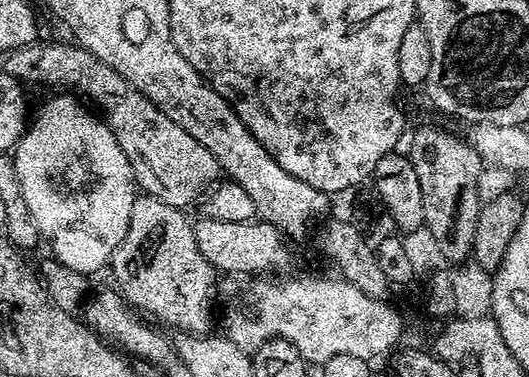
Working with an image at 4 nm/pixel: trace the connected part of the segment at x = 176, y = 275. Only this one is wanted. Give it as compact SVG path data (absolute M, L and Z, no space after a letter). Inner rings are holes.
M146 192L136 196L125 236L111 254L109 270L115 273L114 285L119 293L136 311L152 314L147 316L156 323L176 326L179 332L206 334L212 329L211 297L216 297L217 290L211 285L217 270L195 247L192 223L187 223L183 214L180 207L165 204Z

